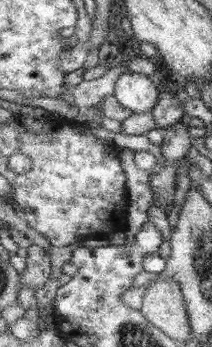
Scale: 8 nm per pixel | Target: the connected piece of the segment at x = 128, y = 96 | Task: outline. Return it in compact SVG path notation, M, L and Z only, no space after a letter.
M134 71L122 73L115 86L115 97L134 114L152 113L161 92L155 78Z

